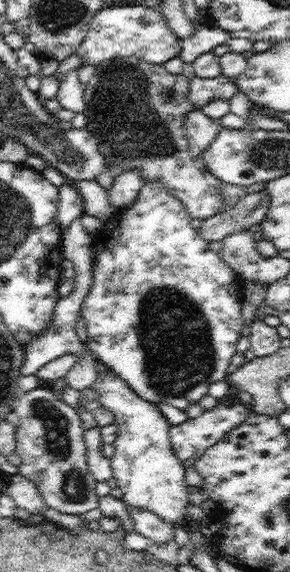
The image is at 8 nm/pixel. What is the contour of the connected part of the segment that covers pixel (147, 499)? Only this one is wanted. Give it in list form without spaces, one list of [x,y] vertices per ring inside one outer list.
[[[101,362],[103,372],[93,382],[91,390],[97,394],[103,408],[113,414],[113,424],[117,430],[117,438],[113,442],[113,456],[111,456],[111,470],[113,478],[117,478],[117,488],[121,490],[121,500],[127,506],[137,506],[155,512],[165,522],[177,526],[191,528],[193,524],[187,522],[185,506],[189,504],[187,482],[185,482],[185,468],[181,460],[173,454],[169,428],[171,424],[157,408],[147,400],[141,400],[129,384],[115,372],[111,366]]]

